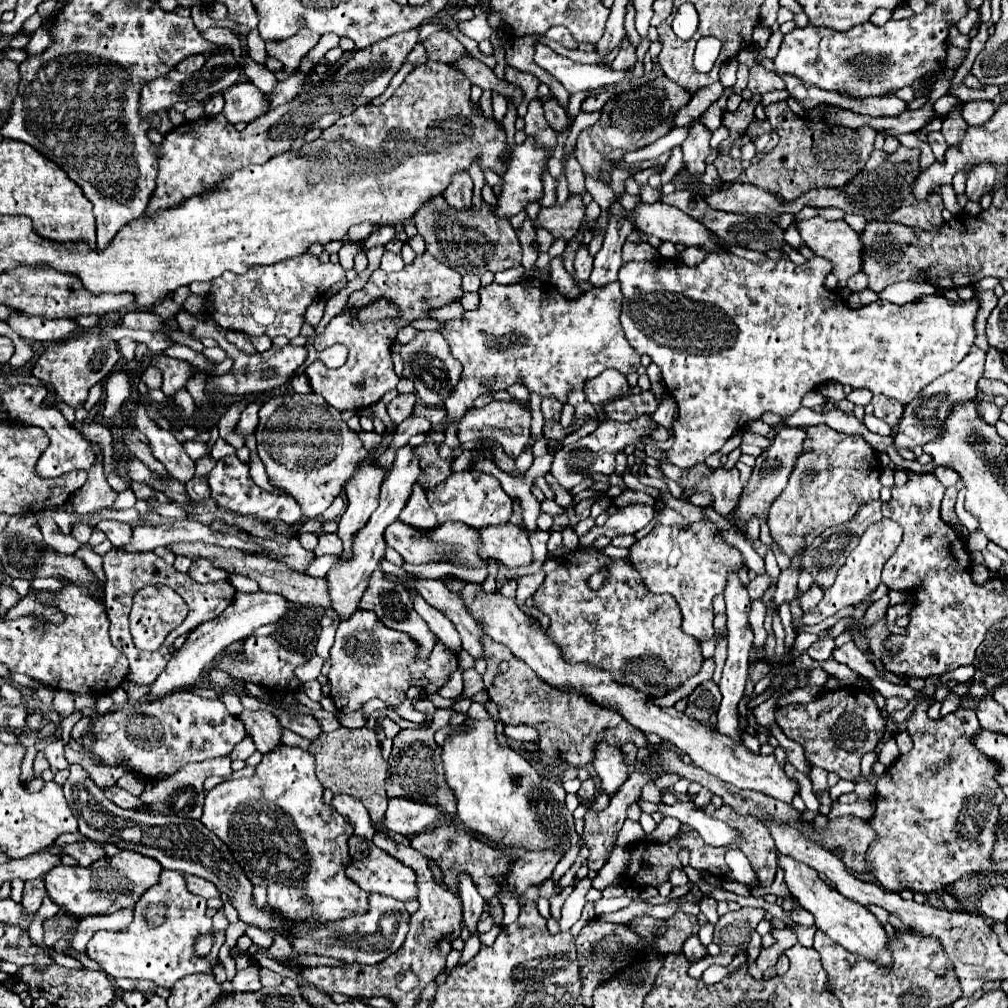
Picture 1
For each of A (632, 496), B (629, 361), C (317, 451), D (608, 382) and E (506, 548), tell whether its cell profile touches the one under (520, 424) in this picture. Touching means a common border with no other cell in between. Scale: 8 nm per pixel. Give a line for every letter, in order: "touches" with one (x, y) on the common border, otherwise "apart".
A: apart
B: touches (456, 427)
C: apart
D: apart
E: apart

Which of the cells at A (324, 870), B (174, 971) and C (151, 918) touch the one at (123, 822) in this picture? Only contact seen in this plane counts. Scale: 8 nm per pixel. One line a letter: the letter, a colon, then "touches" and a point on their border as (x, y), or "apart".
A: touches (229, 850)
B: touches (173, 870)
C: apart

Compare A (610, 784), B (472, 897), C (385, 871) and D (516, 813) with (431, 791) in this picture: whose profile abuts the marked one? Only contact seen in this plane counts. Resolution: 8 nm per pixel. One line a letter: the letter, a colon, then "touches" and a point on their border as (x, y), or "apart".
A: apart
B: apart
C: apart
D: touches (447, 781)

